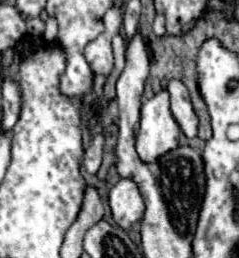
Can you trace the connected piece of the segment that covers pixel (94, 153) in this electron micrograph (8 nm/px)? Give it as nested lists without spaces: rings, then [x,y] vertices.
[[[102,133],[96,134],[84,154],[84,166],[90,174],[96,174],[98,168],[100,168],[104,152],[105,138]]]

